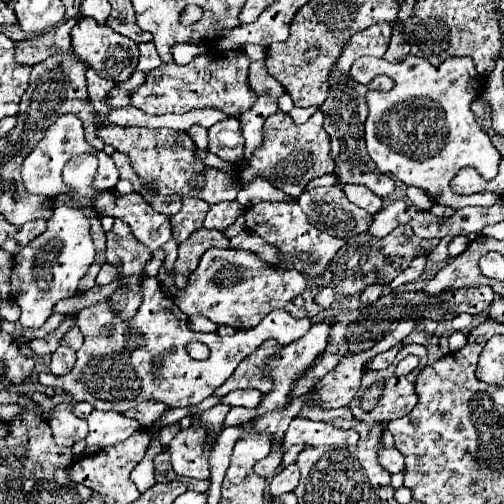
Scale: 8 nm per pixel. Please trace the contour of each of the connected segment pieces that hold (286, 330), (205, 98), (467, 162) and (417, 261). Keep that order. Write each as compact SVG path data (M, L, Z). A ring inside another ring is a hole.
M144 278L140 284L140 292L142 304L130 320L122 320L110 308L110 298L80 310L76 314L76 324L84 334L84 344L76 352L78 358L72 372L60 377L53 377L46 372L38 375L41 385L57 385L72 394L70 401L60 403L54 408L50 419L54 440L60 446L72 446L86 438L88 424L72 411L72 407L78 402L90 402L98 410L114 412L126 412L128 408L134 408L138 402L144 400L158 400L170 408L198 404L208 398L214 388L218 388L226 378L230 378L238 362L252 354L264 340L274 338L280 344L290 344L304 336L312 326L312 320L308 316L294 318L284 310L272 310L258 326L250 330L238 330L234 336L222 338L215 332L192 332L188 328L188 316L182 314L174 300L162 294L156 278ZM106 326L114 326L114 332L110 336L102 334ZM190 340L204 342L210 348L210 356L206 360L190 358L186 350ZM156 360L160 360L160 364L156 364Z
M226 50L220 52L220 58L208 60L208 54L196 56L190 64L178 66L176 62L162 64L156 70L148 72L148 78L142 88L132 94L132 106L144 110L146 114L160 116L168 112L188 112L192 108L220 108L228 114L242 114L250 110L256 102L256 94L248 84L248 66L250 58L244 50Z
M408 54L402 62L388 62L386 58L358 58L354 66L350 68L350 76L354 82L372 82L376 76L388 76L394 80L392 90L368 90L366 102L368 102L368 118L366 118L366 148L370 158L374 160L376 168L382 174L394 174L404 184L422 188L436 204L450 206L454 210L460 210L464 206L492 206L496 204L496 196L490 194L490 198L464 198L450 190L450 180L456 176L460 168L472 166L478 170L482 178L494 178L500 164L500 152L490 142L490 136L476 124L472 102L484 92L484 78L476 72L474 62L470 56L462 58L450 58L440 68L432 66L426 58Z
M418 256L418 258L414 258L412 262L410 262L410 266L400 274L400 276L396 276L392 282L390 282L390 288L392 290L396 290L396 288L400 288L402 284L408 284L408 282L412 282L412 280L416 280L416 278L420 278L422 274L424 274L424 268L426 268L426 256Z

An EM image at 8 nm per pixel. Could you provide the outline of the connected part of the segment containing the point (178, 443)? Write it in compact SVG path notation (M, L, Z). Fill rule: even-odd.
M216 404L214 408L196 414L188 430L180 430L168 446L172 468L178 476L188 478L210 478L208 470L208 452L216 442L224 416L230 406Z

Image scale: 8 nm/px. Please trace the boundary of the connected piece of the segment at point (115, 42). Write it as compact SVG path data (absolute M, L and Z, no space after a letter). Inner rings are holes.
M82 18L72 28L72 48L80 60L86 60L90 68L94 68L102 78L110 78L114 82L126 82L130 74L138 66L138 44L114 30L106 24L98 24L92 18Z

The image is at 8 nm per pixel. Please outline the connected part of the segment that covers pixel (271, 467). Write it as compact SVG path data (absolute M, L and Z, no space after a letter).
M272 450L268 458L264 458L264 460L260 460L260 462L254 464L254 472L260 478L264 478L264 480L268 480L268 478L272 480L274 474L276 474L276 468L280 464L280 460L282 460L282 450Z

